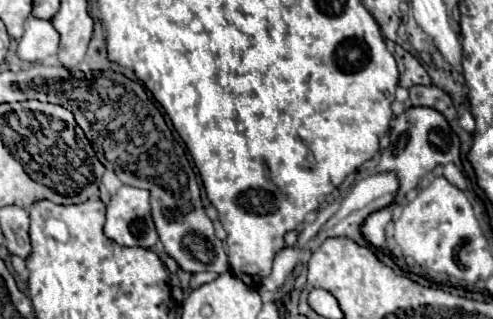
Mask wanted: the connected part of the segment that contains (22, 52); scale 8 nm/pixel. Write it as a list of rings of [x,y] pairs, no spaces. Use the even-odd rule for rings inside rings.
[[[28,17],[24,23],[24,35],[18,41],[18,49],[16,55],[22,61],[42,61],[50,55],[58,53],[58,31],[52,27],[50,21],[44,19],[36,19],[36,17]]]

